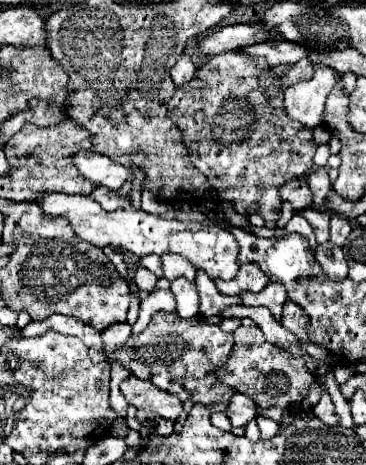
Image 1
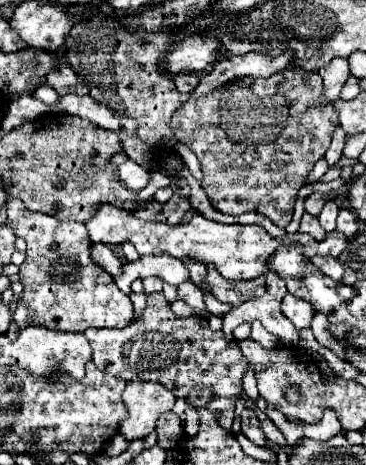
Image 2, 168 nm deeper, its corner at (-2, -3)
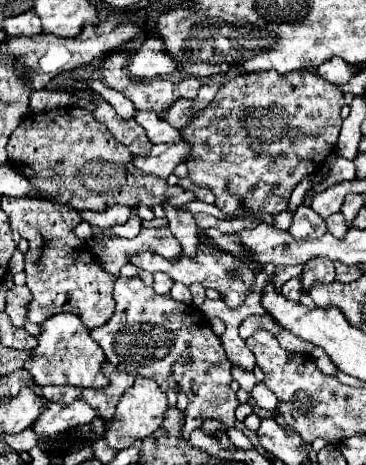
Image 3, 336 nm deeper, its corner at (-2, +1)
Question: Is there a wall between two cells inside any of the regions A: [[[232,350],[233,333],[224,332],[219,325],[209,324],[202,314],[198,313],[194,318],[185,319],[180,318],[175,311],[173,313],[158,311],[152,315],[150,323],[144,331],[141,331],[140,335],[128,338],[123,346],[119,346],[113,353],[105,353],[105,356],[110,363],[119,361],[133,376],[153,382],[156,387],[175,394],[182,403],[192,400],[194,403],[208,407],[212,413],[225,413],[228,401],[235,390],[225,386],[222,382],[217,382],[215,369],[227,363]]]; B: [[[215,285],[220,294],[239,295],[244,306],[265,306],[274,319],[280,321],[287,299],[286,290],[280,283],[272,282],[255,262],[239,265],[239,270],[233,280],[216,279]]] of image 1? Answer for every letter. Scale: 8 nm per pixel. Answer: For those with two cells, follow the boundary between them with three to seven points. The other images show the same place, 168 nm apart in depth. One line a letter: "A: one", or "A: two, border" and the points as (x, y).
A: one
B: two, border (270, 280), (257, 292), (245, 290), (238, 294)

